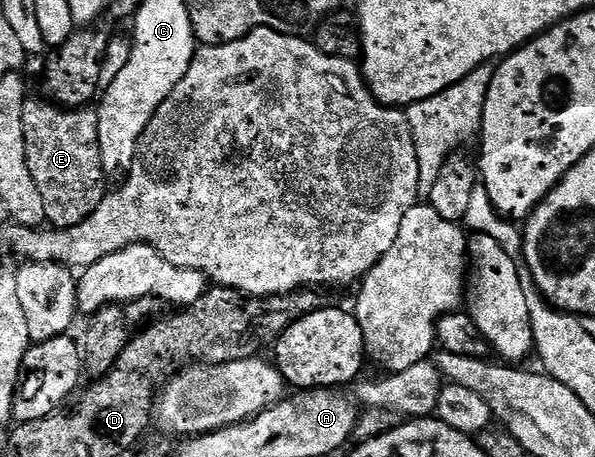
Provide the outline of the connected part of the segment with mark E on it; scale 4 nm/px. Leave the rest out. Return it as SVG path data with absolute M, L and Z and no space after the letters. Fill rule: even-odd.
M28 98L25 102L25 158L29 162L29 174L33 174L33 182L37 182L37 190L45 202L47 224L52 229L72 228L85 218L89 218L101 206L103 197L109 191L108 173L103 170L101 146L97 134L98 111L86 108L60 108L46 98Z

